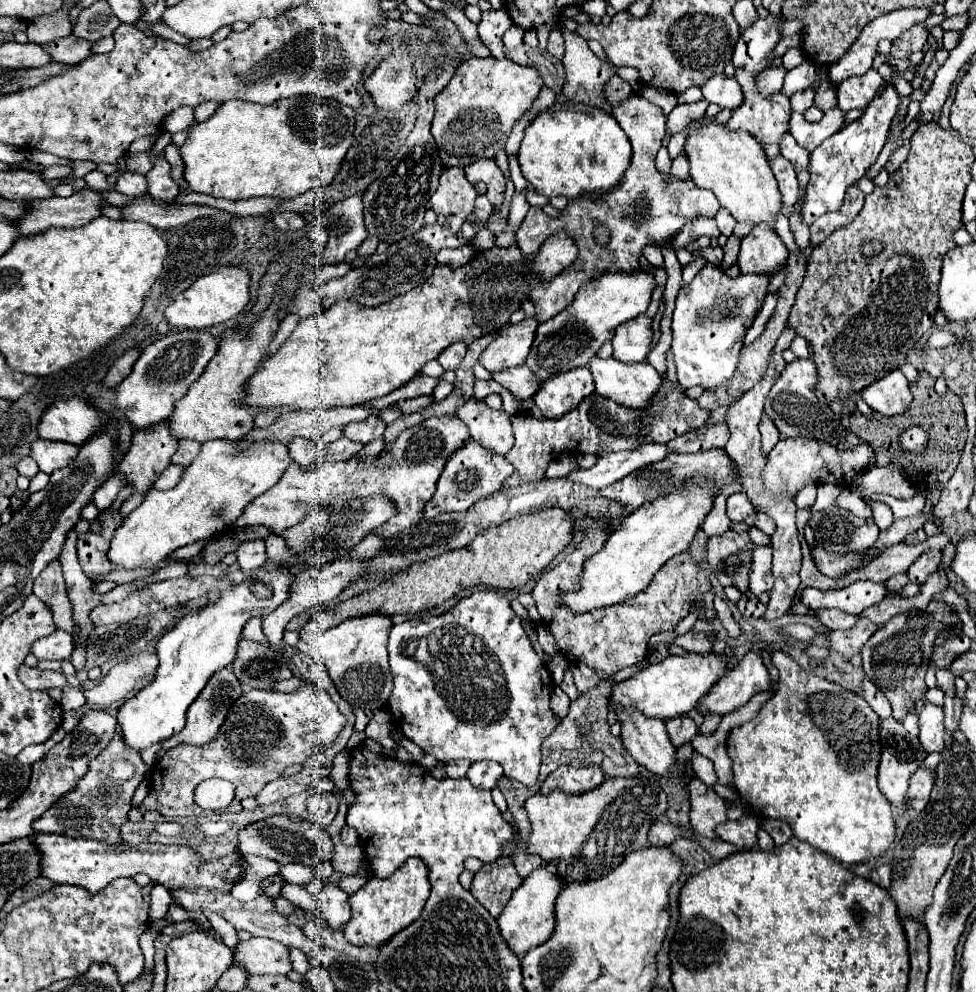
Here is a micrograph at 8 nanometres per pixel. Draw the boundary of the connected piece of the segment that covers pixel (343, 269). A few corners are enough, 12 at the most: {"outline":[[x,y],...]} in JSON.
{"outline":[[348,262],[322,267],[324,280],[345,276],[353,268]]}

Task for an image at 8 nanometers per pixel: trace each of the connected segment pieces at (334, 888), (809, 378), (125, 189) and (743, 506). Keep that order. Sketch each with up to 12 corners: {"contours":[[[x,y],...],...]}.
{"contours":[[[324,884],[315,896],[316,918],[342,928],[350,918],[348,894]],[[812,358],[794,360],[764,404],[782,436],[842,448],[848,428],[816,396]],[[122,172],[116,190],[126,196],[146,194],[146,176]],[[744,492],[728,498],[728,518],[742,522],[756,508]]]}

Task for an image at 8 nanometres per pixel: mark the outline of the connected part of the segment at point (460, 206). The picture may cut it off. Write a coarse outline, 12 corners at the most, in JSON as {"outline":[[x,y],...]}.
{"outline":[[444,168],[432,210],[458,234],[476,190],[464,168]]}

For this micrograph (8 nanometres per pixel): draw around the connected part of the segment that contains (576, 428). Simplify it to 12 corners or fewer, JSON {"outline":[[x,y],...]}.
{"outline":[[662,374],[648,408],[590,394],[556,420],[512,416],[516,470],[544,478],[562,452],[596,456],[700,428],[700,410]]}

